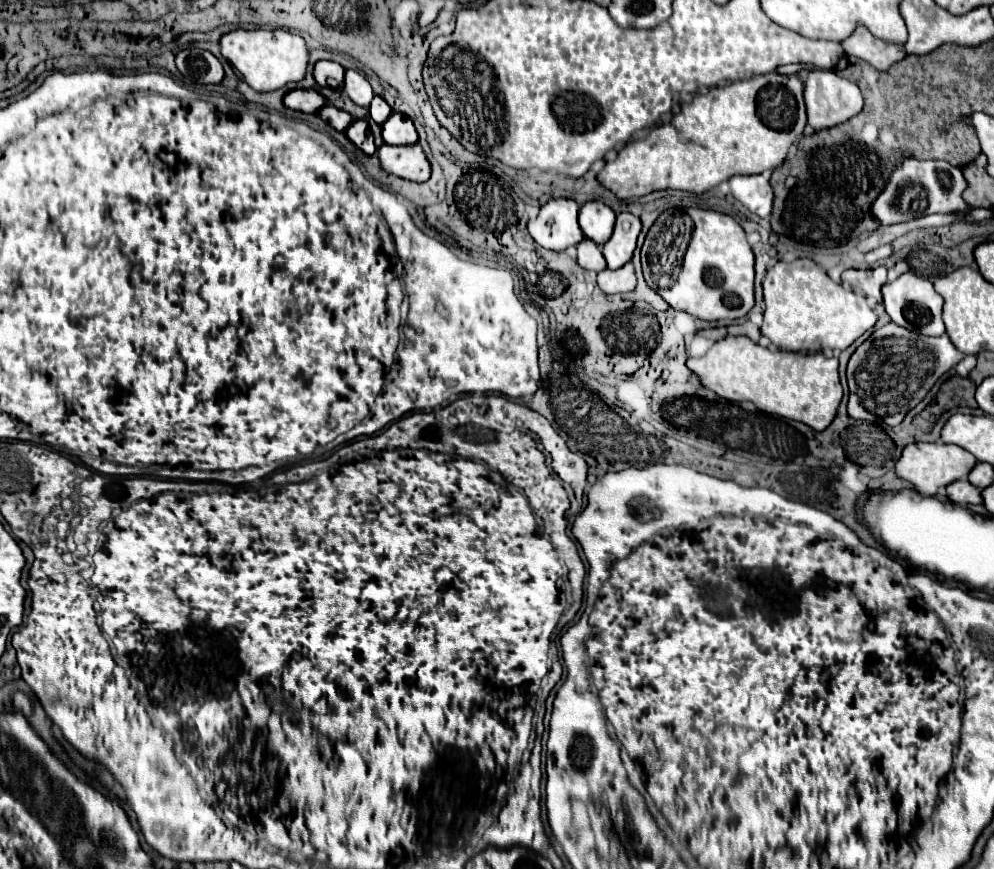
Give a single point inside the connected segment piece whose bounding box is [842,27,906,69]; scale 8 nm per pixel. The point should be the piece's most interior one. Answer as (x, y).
(863, 45)

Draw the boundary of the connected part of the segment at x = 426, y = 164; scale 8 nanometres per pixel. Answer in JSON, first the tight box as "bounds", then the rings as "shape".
{"bounds":[378,145,430,181],"shape":[[[382,145],[378,149],[378,157],[382,163],[382,169],[398,175],[408,181],[428,181],[430,177],[430,161],[426,159],[422,147],[416,145],[406,145],[406,147],[394,147],[394,145]]]}

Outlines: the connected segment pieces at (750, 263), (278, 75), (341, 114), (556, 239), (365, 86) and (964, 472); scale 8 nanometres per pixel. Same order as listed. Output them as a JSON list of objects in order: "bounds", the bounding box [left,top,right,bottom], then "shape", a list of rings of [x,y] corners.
[{"bounds":[658,209,754,321],"shape":[[[686,209],[686,213],[694,221],[692,241],[674,285],[668,291],[658,287],[662,299],[670,307],[704,321],[744,317],[754,307],[754,253],[744,229],[724,213],[706,209]]]},{"bounds":[220,29,308,93],"shape":[[[236,29],[220,39],[220,51],[224,59],[242,75],[242,79],[258,93],[276,91],[288,83],[298,83],[306,75],[308,67],[308,47],[306,41],[284,29]]]},{"bounds":[318,105,354,131],"shape":[[[326,105],[324,109],[320,109],[318,115],[320,115],[326,123],[330,123],[336,131],[346,131],[348,125],[354,121],[354,117],[352,117],[350,113],[342,111],[342,109],[334,107],[334,105]]]},{"bounds":[528,199,584,251],"shape":[[[550,199],[536,219],[528,221],[528,231],[544,249],[564,251],[578,245],[584,239],[578,225],[578,203],[572,199]]]},{"bounds":[344,69,374,107],"shape":[[[348,69],[346,71],[346,79],[344,79],[344,93],[360,107],[370,107],[370,101],[374,97],[372,87],[368,83],[368,79],[356,71],[356,69]]]},{"bounds":[896,443,978,495],"shape":[[[914,443],[902,451],[902,457],[896,463],[896,475],[910,481],[920,495],[936,495],[940,487],[946,487],[958,479],[966,479],[976,463],[978,459],[958,445]]]}]

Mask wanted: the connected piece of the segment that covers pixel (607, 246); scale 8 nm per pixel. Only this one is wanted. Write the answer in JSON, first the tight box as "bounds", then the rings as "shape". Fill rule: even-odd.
{"bounds":[602,213,642,269],"shape":[[[620,213],[618,215],[614,233],[608,239],[608,243],[604,243],[604,249],[602,249],[604,257],[606,257],[606,263],[608,263],[608,269],[620,269],[624,263],[630,261],[630,257],[636,249],[636,239],[640,235],[640,229],[642,229],[642,223],[632,213]],[[624,221],[632,223],[630,231],[622,229]]]}

